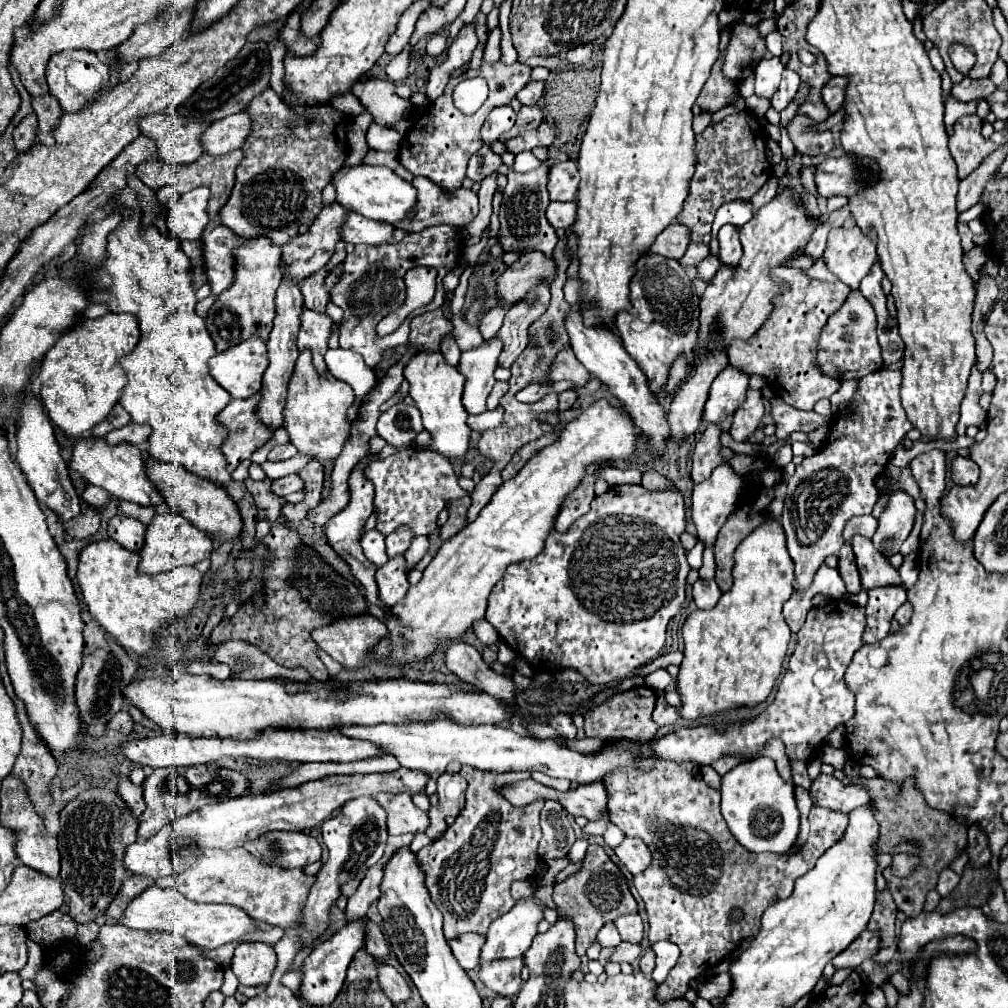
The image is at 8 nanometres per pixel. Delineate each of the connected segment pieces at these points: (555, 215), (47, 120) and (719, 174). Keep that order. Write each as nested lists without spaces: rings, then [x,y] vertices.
[[[550,202],[548,206],[548,222],[558,230],[558,228],[570,228],[576,216],[576,204],[574,202]]]
[[[42,94],[42,96],[34,96],[32,98],[32,108],[34,114],[38,118],[38,126],[36,126],[36,136],[40,142],[50,144],[50,126],[54,126],[54,122],[58,122],[58,118],[62,116],[62,110],[58,106],[58,100],[52,94]]]
[[[738,110],[696,134],[696,172],[690,182],[684,210],[678,214],[678,222],[692,230],[688,250],[680,258],[682,266],[696,266],[710,254],[710,228],[716,210],[726,202],[750,200],[772,176],[772,166],[766,160],[766,136],[762,124],[756,122],[748,110]]]

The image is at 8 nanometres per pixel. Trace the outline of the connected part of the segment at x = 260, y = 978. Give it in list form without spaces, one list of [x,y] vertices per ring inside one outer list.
[[[250,942],[250,944],[240,944],[234,950],[232,972],[236,974],[240,984],[246,986],[266,984],[270,982],[274,968],[276,968],[276,954],[274,948],[268,944]]]

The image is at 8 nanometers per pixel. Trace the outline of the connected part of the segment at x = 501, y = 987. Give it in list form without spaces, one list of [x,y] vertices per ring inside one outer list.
[[[522,958],[486,962],[486,966],[482,966],[480,970],[480,980],[488,990],[500,996],[514,996],[522,986],[520,970],[522,970]]]

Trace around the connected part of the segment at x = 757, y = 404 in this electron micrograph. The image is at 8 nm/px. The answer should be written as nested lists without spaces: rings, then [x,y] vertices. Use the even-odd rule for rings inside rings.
[[[748,388],[746,400],[734,412],[734,420],[732,420],[732,428],[730,428],[732,438],[740,440],[740,442],[746,442],[754,434],[754,430],[758,428],[762,416],[764,416],[762,394],[760,394],[760,390]]]

